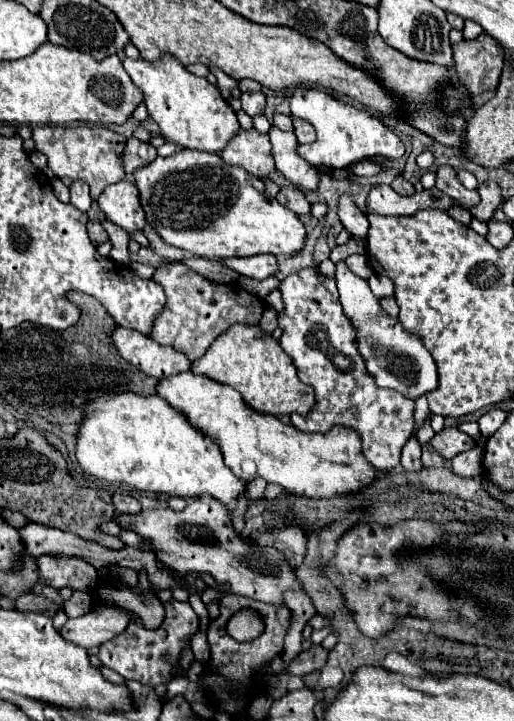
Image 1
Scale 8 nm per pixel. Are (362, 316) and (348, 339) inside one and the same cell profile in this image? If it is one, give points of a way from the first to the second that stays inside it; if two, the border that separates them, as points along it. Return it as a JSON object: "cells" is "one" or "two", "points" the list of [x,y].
{"cells":"two","points":[[334,277],[344,313],[358,328],[359,348],[370,375],[374,376],[378,387],[393,389],[404,397]]}

